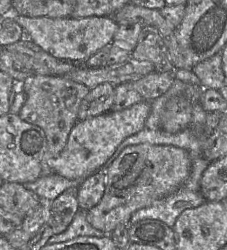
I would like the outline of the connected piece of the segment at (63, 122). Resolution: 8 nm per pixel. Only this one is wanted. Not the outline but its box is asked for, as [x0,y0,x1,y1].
[19,76,90,175]

